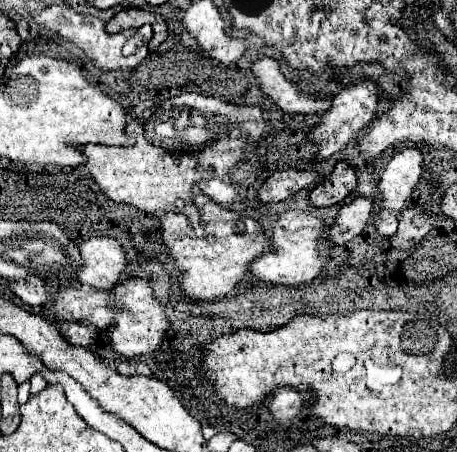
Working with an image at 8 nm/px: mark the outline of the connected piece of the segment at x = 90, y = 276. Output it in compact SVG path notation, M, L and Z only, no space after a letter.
M91 238L91 240L85 240L79 246L79 254L81 254L83 264L77 270L77 282L79 284L89 284L95 290L109 290L115 282L119 282L119 276L127 266L123 246L113 238Z

